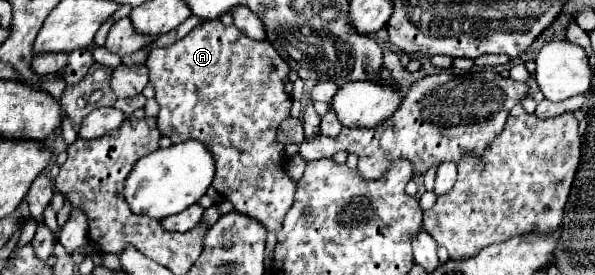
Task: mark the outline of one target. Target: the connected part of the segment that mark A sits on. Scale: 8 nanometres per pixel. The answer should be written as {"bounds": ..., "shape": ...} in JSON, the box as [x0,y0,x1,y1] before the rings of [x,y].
{"bounds":[146,18,298,234],"shape":[[[216,18],[202,22],[172,46],[152,50],[148,54],[146,68],[160,104],[160,114],[156,118],[160,134],[170,138],[172,144],[180,144],[184,140],[202,142],[214,158],[216,174],[212,186],[216,192],[224,200],[232,202],[234,212],[260,222],[266,232],[278,234],[298,188],[296,182],[286,174],[286,150],[276,142],[276,128],[290,116],[290,96],[284,92],[284,78],[290,70],[288,64],[280,58],[270,42],[254,42],[246,38],[234,24],[224,26]]]}

